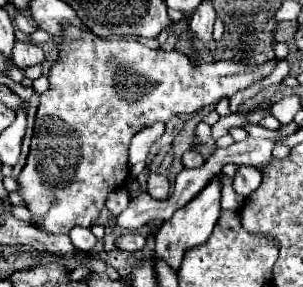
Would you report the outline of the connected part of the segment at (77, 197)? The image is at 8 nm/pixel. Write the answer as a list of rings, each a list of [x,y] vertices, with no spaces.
[[[86,31],[86,35],[66,35],[66,39],[60,45],[60,59],[54,63],[54,67],[50,69],[50,75],[48,75],[50,87],[48,87],[48,91],[44,91],[40,95],[40,105],[38,105],[38,113],[36,113],[36,121],[34,121],[34,135],[32,135],[32,143],[30,143],[30,153],[26,157],[26,165],[20,173],[20,177],[16,179],[18,187],[20,187],[18,193],[22,195],[22,199],[26,203],[26,209],[32,213],[32,225],[36,225],[36,227],[40,227],[42,231],[48,231],[48,233],[68,233],[72,227],[92,227],[94,221],[100,217],[100,213],[104,209],[108,193],[124,189],[124,183],[128,181],[128,175],[130,175],[128,149],[130,149],[132,137],[138,131],[142,131],[144,127],[150,127],[152,123],[168,121],[176,113],[194,113],[202,107],[214,105],[222,97],[230,97],[238,89],[246,89],[254,81],[268,77],[276,69],[276,65],[278,65],[278,59],[270,59],[270,61],[260,63],[256,67],[252,67],[248,63],[236,63],[236,61],[212,61],[212,63],[202,63],[202,65],[194,67],[178,51],[154,51],[154,49],[150,49],[150,47],[146,47],[138,41],[104,41],[104,39],[98,39],[96,35],[90,35],[90,31]]]

